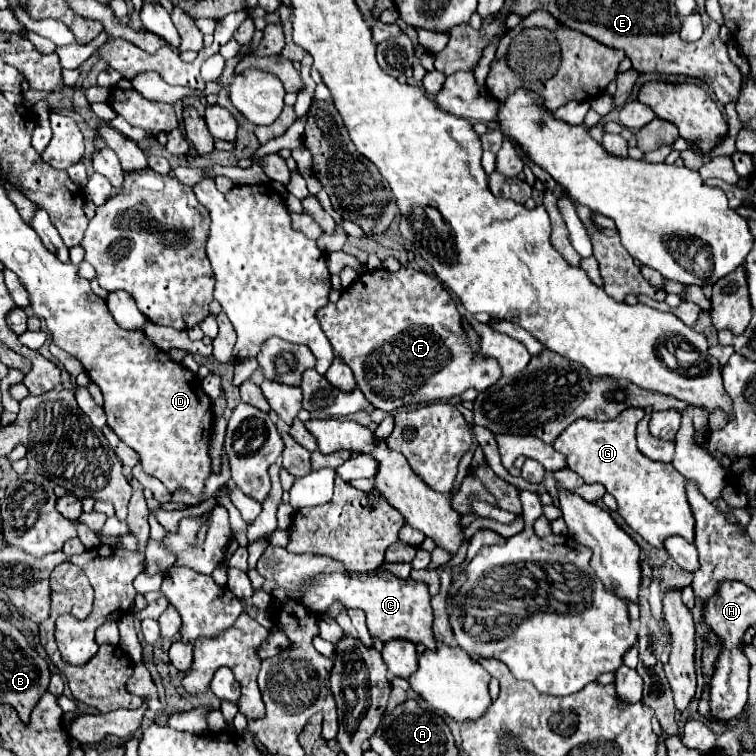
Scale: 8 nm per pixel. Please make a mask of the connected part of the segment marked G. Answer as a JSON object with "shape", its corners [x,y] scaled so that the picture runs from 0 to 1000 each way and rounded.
{"shape":[[[831,538],[831,544],[823,544],[810,557],[783,557],[783,554],[762,554],[757,565],[749,565],[741,578],[733,586],[733,594],[746,599],[751,607],[751,618],[762,623],[775,639],[796,639],[804,652],[812,655],[817,665],[817,679],[823,687],[841,702],[852,716],[857,716],[862,724],[878,724],[878,713],[889,708],[905,710],[910,718],[918,718],[918,681],[907,657],[907,634],[884,612],[870,612],[849,602],[841,591],[841,562],[852,552],[852,541],[847,538]]]}

